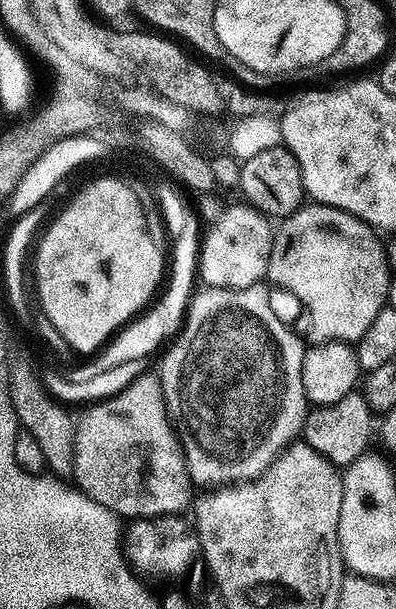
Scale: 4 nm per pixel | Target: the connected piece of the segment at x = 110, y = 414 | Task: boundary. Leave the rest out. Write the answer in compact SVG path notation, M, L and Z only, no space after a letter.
M146 372L137 376L132 383L130 383L119 394L115 394L109 398L104 398L103 401L96 401L94 404L88 405L87 410L83 414L83 419L78 419L75 428L75 473L73 475L74 483L78 486L88 498L93 499L97 504L101 504L105 508L109 508L118 514L120 519L134 520L136 518L164 518L167 514L176 516L184 513L183 509L190 507L193 502L193 483L189 472L187 471L187 461L183 455L182 448L179 447L179 438L175 435L175 428L171 417L167 414L167 405L163 399L163 389L159 383L159 375L155 372Z

